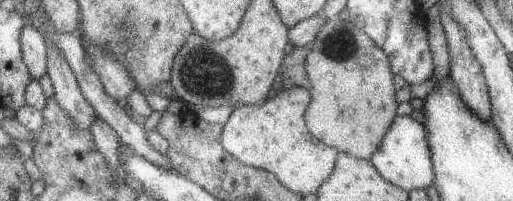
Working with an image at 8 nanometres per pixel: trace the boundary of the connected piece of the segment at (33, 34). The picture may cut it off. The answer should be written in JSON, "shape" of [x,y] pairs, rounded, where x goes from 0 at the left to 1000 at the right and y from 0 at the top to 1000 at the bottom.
{"shape":[[[60,109],[47,129],[43,239],[62,388],[80,388],[94,358],[94,209],[86,169]]]}

